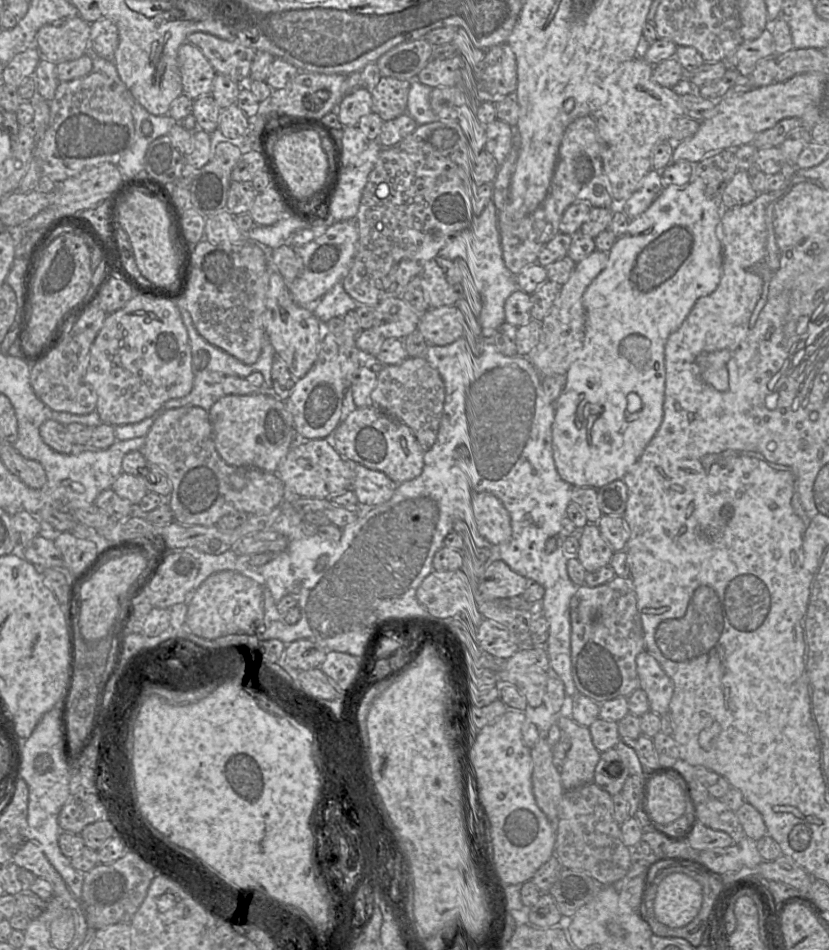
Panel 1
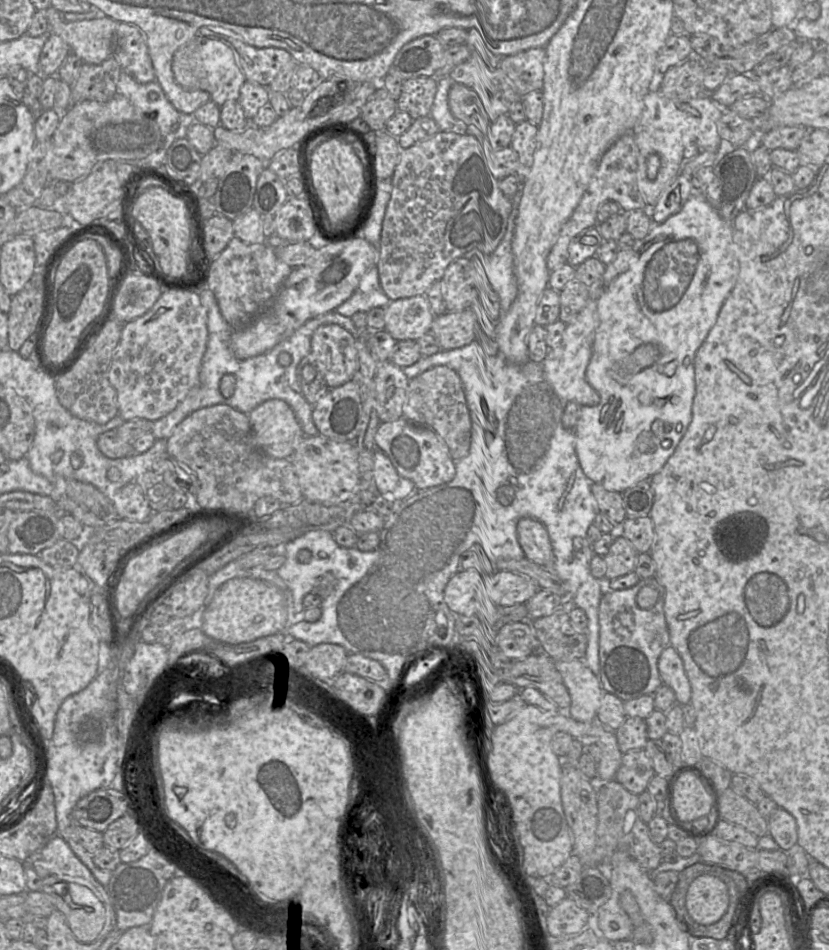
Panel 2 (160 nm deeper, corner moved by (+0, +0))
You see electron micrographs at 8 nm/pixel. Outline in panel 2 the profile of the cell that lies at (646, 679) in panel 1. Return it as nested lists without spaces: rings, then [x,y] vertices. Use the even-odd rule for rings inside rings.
[[[668,647],[661,653],[658,669],[663,684],[674,691],[677,703],[688,704],[691,698],[691,686],[683,662],[675,649]]]

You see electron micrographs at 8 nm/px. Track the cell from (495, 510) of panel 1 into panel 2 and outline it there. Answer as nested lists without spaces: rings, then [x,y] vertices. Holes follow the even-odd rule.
[[[521,518],[517,523],[517,536],[525,558],[538,566],[551,569],[553,548],[546,527],[532,518]]]

